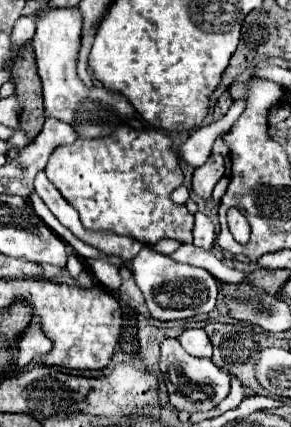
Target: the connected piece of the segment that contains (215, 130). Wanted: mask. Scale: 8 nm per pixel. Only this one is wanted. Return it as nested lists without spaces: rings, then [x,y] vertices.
[[[242,98],[234,100],[228,114],[222,120],[218,120],[216,124],[210,124],[210,126],[202,126],[196,132],[192,132],[190,138],[178,148],[182,162],[186,162],[192,168],[202,166],[212,152],[212,144],[214,144],[216,136],[228,132],[228,128],[238,120],[238,116],[242,114],[244,108],[246,108],[246,100],[242,100]]]

